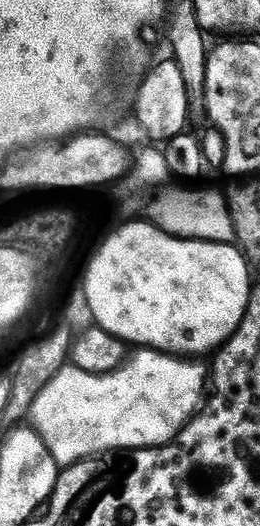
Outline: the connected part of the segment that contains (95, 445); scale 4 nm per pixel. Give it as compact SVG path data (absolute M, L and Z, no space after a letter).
M154 350L136 352L139 353L136 356L134 353L122 368L108 376L94 376L80 368L64 366L55 375L53 382L49 382L49 386L45 386L41 394L37 394L29 420L34 432L53 454L56 464L70 466L100 454L114 453L116 450L159 448L163 444L170 444L196 413L205 396L205 368L203 372L199 365L202 363L188 362L186 359Z

